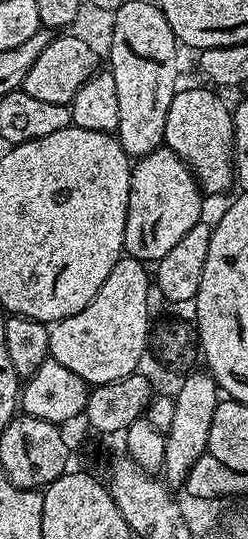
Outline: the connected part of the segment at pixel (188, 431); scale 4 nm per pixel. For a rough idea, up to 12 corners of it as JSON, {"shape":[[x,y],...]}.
{"shape":[[188,371],[174,393],[161,473],[186,485],[208,455],[221,389],[211,373]]}

